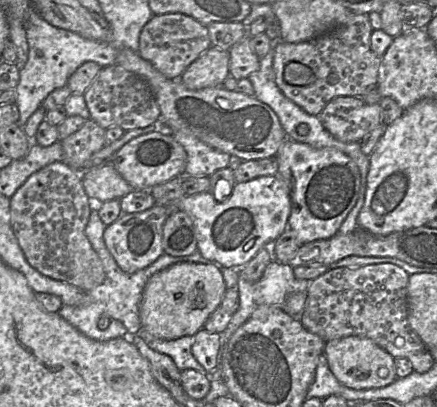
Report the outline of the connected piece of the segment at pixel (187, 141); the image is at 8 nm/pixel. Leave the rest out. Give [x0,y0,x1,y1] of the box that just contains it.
[172,130,231,177]

